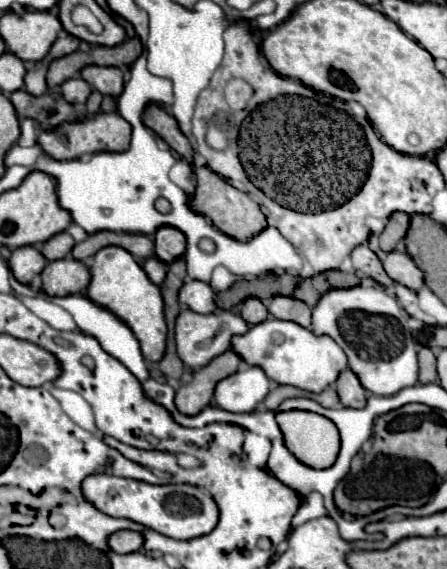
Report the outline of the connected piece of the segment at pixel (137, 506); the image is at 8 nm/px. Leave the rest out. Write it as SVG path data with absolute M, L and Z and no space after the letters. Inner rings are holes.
M90 475L82 483L86 499L110 517L124 517L172 539L194 539L210 533L218 523L218 505L212 495L194 485L150 485L114 475Z

